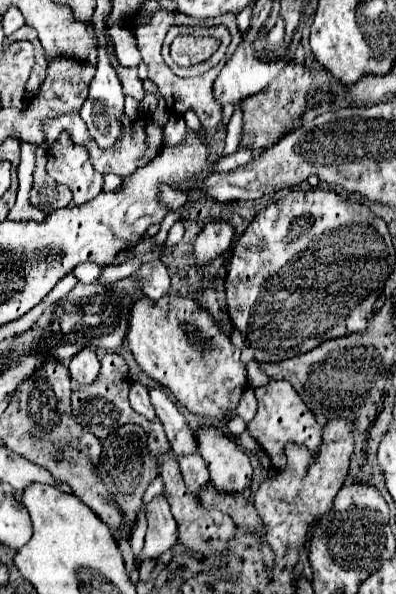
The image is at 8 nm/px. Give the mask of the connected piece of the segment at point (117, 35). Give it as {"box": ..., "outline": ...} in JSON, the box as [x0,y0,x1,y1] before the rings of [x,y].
{"box":[110,25,140,67],"outline":[[[112,25],[110,27],[110,37],[116,47],[116,57],[120,65],[124,67],[138,67],[140,63],[140,53],[136,47],[136,37],[132,33],[132,27],[126,25]]]}

